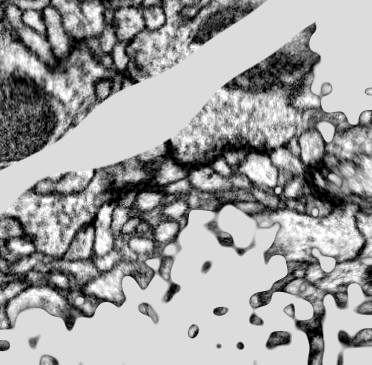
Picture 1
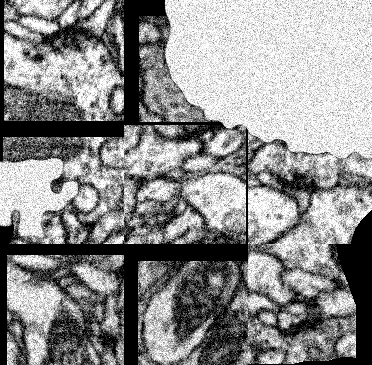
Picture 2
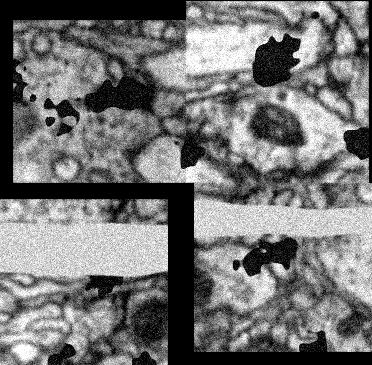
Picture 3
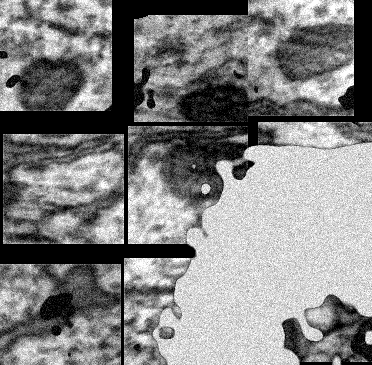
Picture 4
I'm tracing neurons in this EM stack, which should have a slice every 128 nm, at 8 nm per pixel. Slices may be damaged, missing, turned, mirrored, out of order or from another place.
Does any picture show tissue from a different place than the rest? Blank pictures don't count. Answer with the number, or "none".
4

